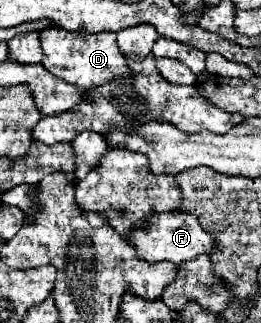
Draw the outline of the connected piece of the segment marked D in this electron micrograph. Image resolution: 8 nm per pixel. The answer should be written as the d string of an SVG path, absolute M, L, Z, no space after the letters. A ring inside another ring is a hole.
M45 27L39 31L41 47L43 47L43 63L49 73L55 77L81 87L89 89L95 85L103 85L119 75L129 75L127 63L117 47L115 33L95 33L95 35L75 35L73 31L63 31L61 27Z

